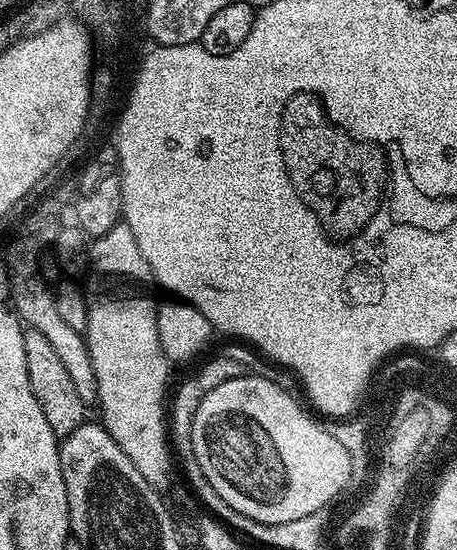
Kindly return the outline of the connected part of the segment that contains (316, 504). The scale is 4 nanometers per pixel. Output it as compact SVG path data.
M239 373L235 379L224 381L224 385L216 385L204 401L200 401L200 409L196 409L196 417L192 421L192 449L196 453L196 461L208 477L208 485L220 493L220 497L231 507L236 509L236 513L244 513L244 517L252 517L252 521L261 523L283 523L284 521L297 521L300 517L308 517L308 513L316 513L318 509L328 506L337 500L345 492L346 482L349 481L350 461L349 455L345 452L344 446L336 441L332 433L321 423L318 424L300 404L294 400L295 396L289 391L280 389L272 381L268 381L259 375L249 373Z

